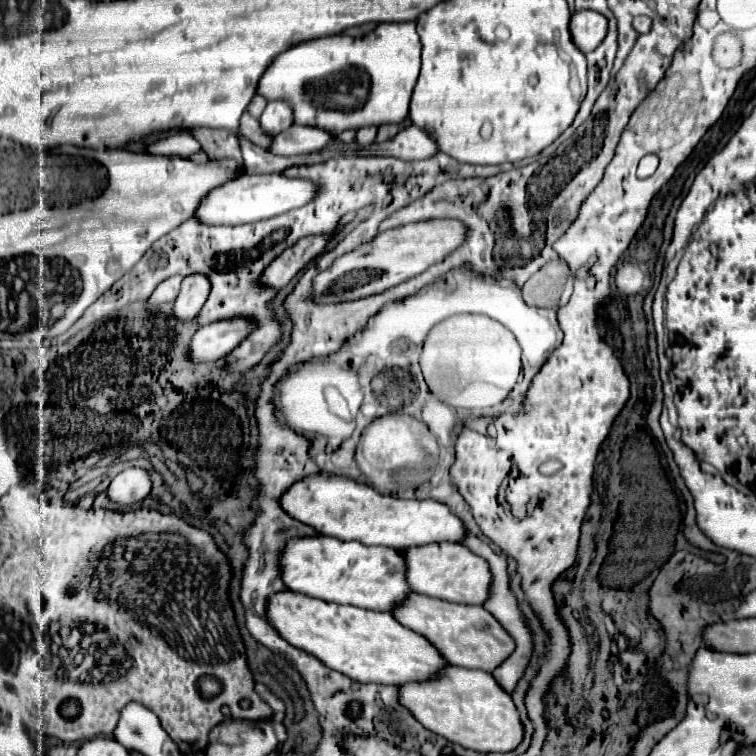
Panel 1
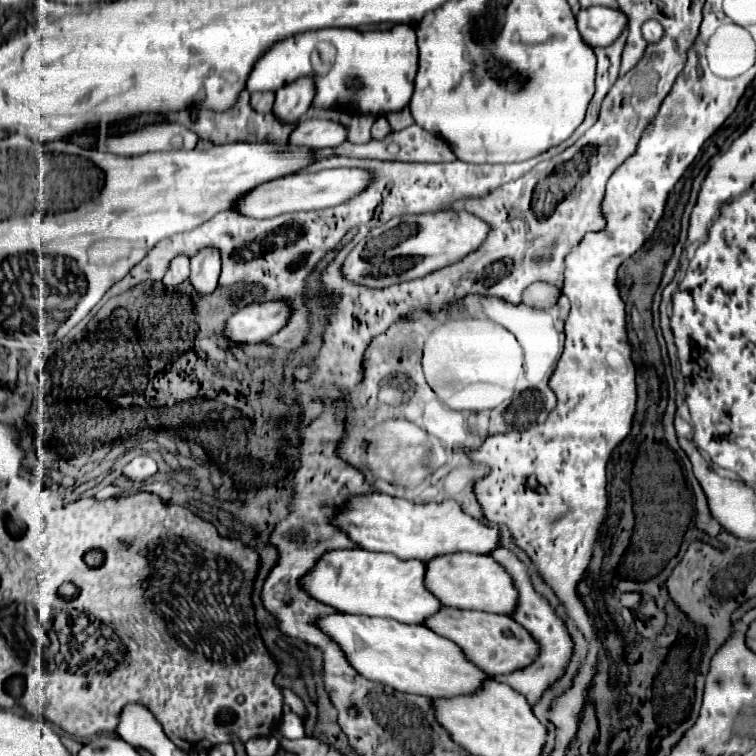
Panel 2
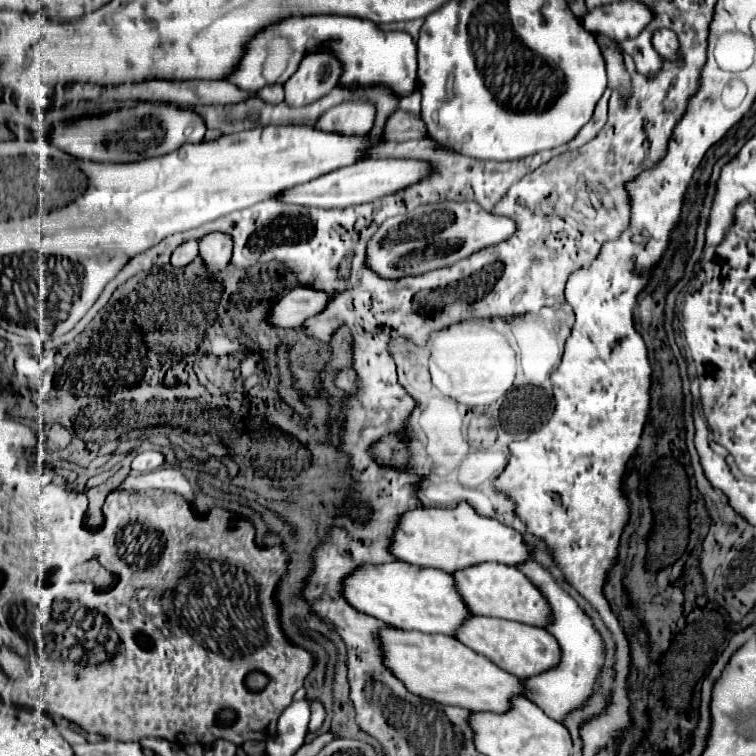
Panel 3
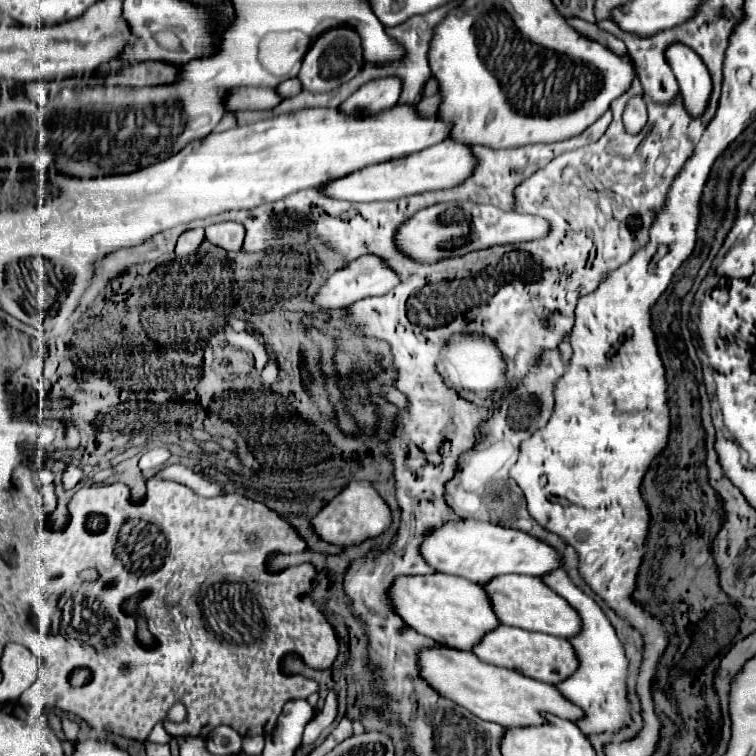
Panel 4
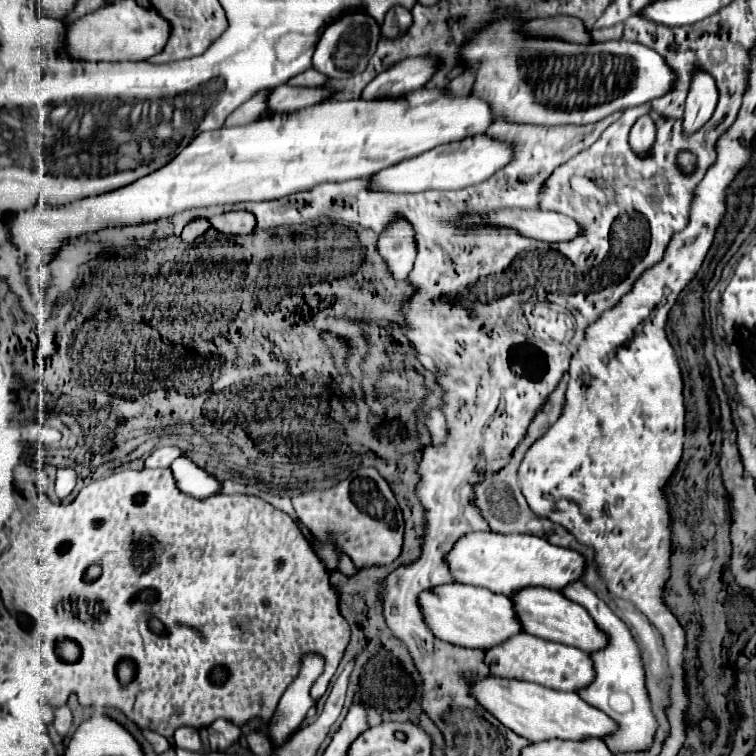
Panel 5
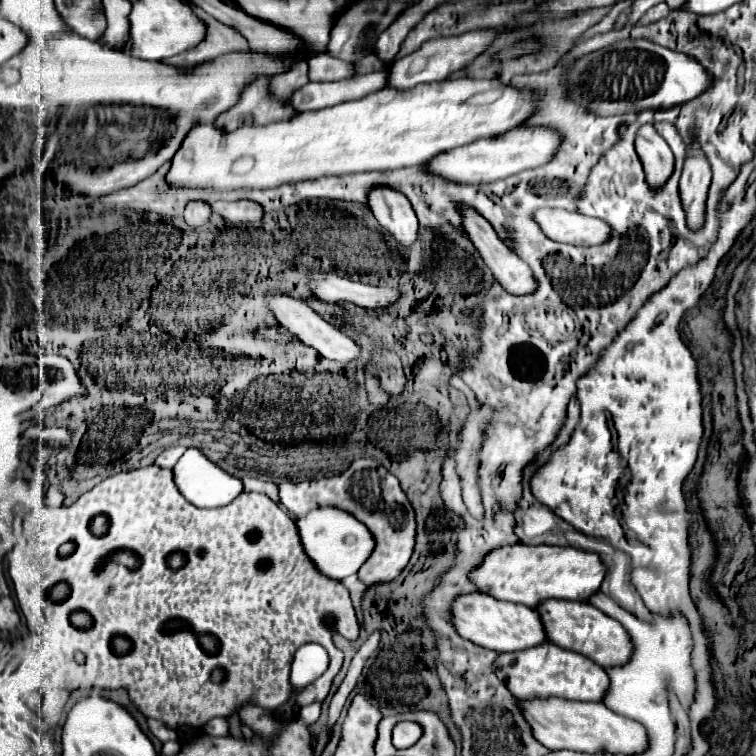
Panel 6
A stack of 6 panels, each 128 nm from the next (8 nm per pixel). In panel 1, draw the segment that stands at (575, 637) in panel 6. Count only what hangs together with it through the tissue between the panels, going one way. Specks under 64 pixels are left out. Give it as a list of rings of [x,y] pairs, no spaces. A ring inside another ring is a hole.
[[[428,544],[420,548],[410,548],[404,552],[408,564],[408,584],[414,592],[432,596],[438,600],[458,602],[458,604],[478,604],[482,606],[490,598],[492,572],[484,558],[476,556],[462,544]]]

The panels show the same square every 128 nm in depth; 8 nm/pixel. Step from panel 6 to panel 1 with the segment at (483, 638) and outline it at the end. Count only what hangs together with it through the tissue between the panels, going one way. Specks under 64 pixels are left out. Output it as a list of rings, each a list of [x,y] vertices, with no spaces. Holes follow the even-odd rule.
[[[330,536],[290,540],[280,556],[282,580],[292,592],[328,600],[342,606],[358,606],[392,612],[412,592],[406,580],[406,560],[394,548],[368,548],[358,542],[342,542]]]

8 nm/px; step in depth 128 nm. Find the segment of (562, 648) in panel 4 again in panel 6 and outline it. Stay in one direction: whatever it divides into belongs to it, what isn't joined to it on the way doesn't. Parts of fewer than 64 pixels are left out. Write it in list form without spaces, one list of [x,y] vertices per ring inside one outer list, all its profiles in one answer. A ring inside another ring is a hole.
[[[552,642],[528,648],[524,652],[500,654],[494,662],[494,672],[518,700],[556,696],[578,702],[602,702],[610,688],[610,678],[606,670],[600,668],[594,660],[570,650],[562,650]]]

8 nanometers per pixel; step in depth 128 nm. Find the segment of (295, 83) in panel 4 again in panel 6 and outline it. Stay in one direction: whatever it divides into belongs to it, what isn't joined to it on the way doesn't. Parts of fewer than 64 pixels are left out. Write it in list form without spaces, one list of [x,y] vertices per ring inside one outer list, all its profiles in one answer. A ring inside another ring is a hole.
[[[316,54],[308,60],[310,64],[310,80],[312,82],[328,82],[328,80],[344,80],[356,74],[356,66],[346,60],[336,60],[328,54]]]

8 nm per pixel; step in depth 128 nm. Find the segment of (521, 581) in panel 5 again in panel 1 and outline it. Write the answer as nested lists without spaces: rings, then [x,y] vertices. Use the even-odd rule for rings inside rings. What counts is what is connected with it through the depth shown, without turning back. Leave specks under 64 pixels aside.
[[[320,472],[320,476],[308,476],[308,480],[300,480],[294,486],[288,488],[288,492],[282,496],[280,504],[282,508],[294,516],[296,520],[314,526],[324,536],[336,536],[338,540],[356,540],[364,546],[388,546],[396,548],[398,552],[404,552],[406,548],[416,548],[420,544],[440,544],[440,542],[462,542],[468,534],[466,524],[450,512],[446,504],[440,504],[438,500],[402,500],[396,496],[380,494],[372,486],[358,484],[344,476],[332,476],[328,472]]]

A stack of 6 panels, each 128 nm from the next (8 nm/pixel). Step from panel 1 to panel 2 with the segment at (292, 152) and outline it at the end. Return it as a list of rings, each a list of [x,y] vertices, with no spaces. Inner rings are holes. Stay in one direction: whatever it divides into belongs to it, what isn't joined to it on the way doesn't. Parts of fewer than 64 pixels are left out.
[[[310,118],[298,124],[288,142],[310,148],[328,148],[342,144],[342,136],[348,136],[348,130],[340,122]]]

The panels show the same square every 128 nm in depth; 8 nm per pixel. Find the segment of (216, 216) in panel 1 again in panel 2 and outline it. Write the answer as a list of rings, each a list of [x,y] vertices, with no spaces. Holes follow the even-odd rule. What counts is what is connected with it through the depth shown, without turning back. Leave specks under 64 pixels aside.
[[[336,168],[336,170],[314,172],[314,174],[300,172],[296,176],[278,178],[278,180],[272,180],[272,182],[266,182],[254,188],[252,192],[248,192],[248,196],[240,198],[236,208],[244,212],[246,216],[254,216],[254,218],[272,218],[272,216],[280,216],[286,212],[332,208],[332,206],[340,206],[352,200],[352,196],[360,196],[360,192],[364,192],[364,188],[368,188],[372,180],[374,180],[372,172],[362,170],[362,168]]]

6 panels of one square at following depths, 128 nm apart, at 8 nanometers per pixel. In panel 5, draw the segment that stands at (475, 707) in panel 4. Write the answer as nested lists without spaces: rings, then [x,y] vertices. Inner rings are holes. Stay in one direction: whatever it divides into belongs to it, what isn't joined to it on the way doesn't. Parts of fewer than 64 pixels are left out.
[[[480,678],[474,684],[476,700],[492,712],[504,726],[512,728],[516,734],[530,742],[544,742],[544,740],[586,740],[586,738],[606,738],[618,730],[618,724],[604,714],[602,710],[586,704],[578,694],[572,692],[558,692],[544,688],[532,682],[520,680],[504,680],[504,678]]]

